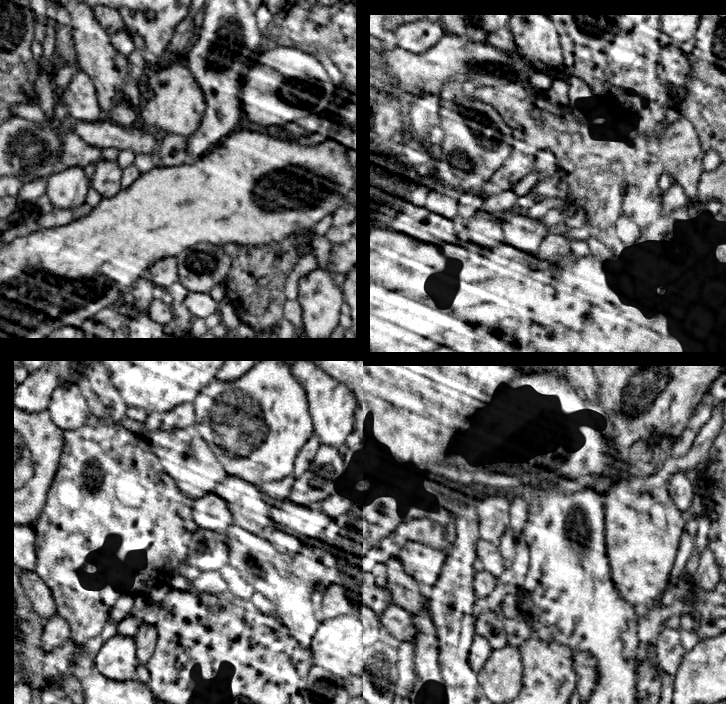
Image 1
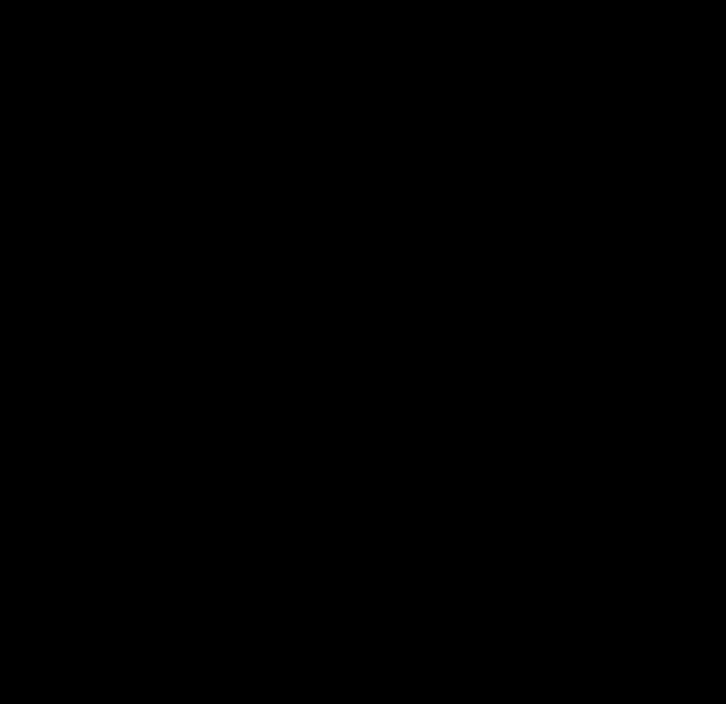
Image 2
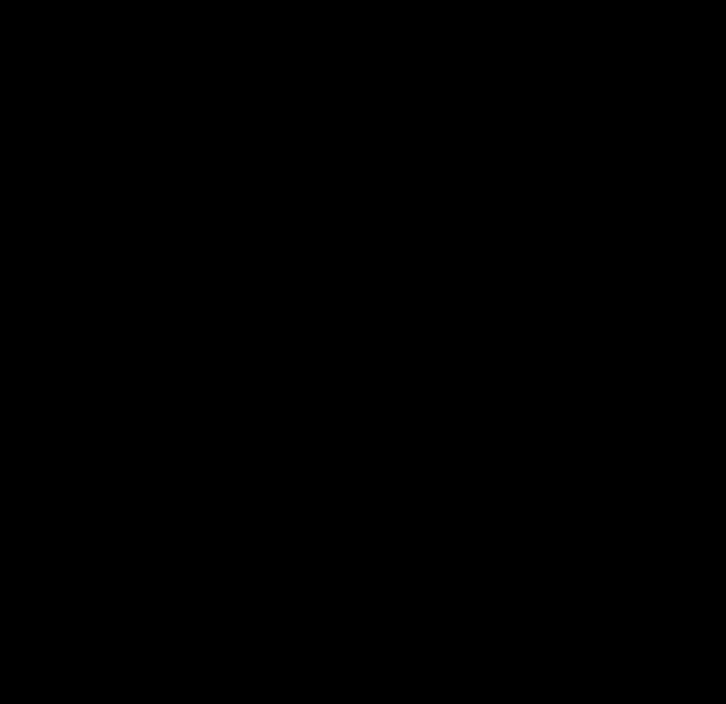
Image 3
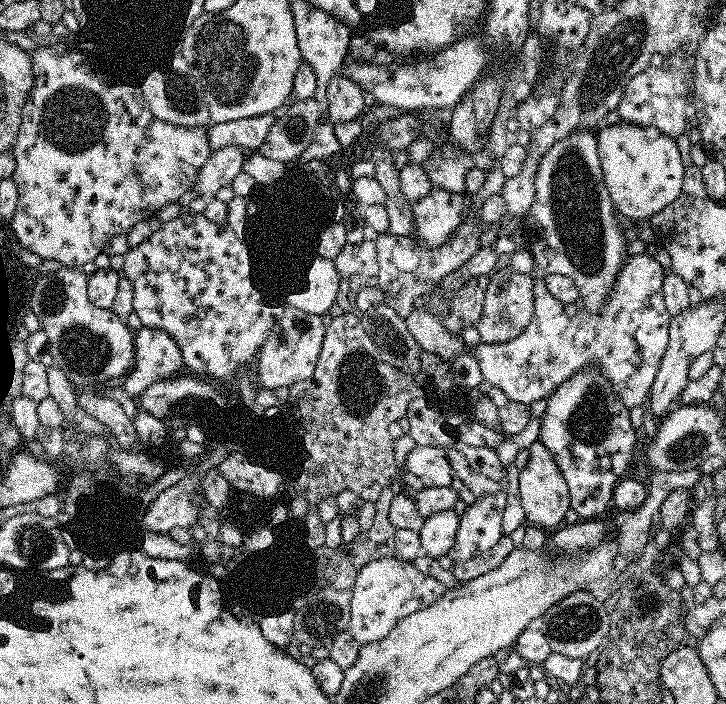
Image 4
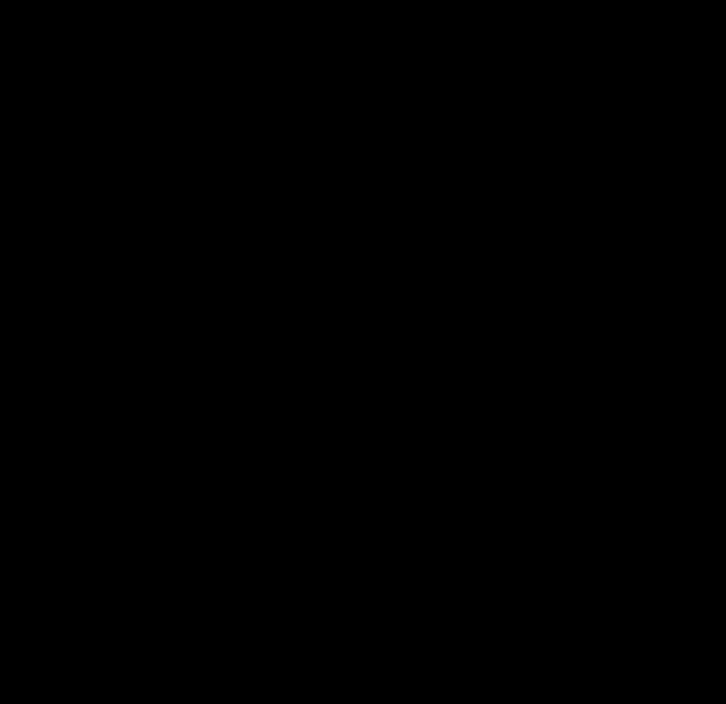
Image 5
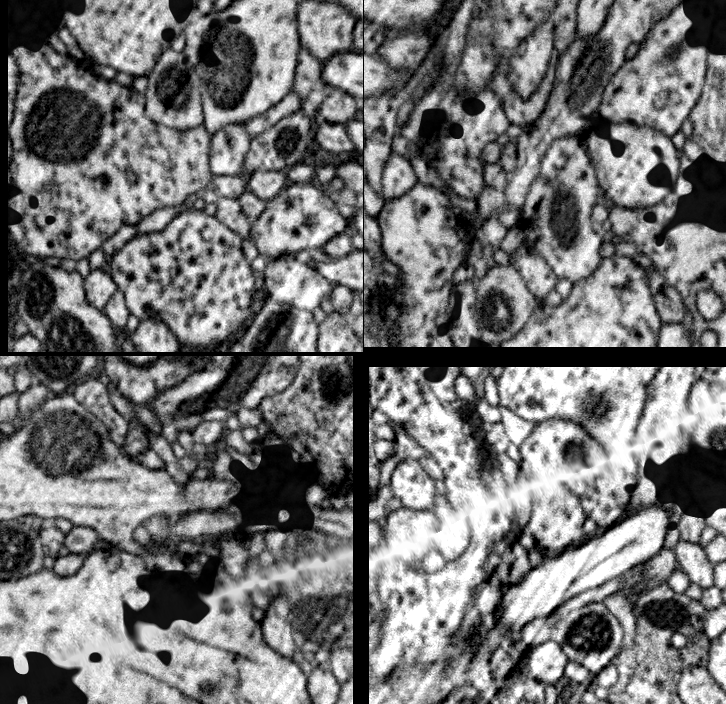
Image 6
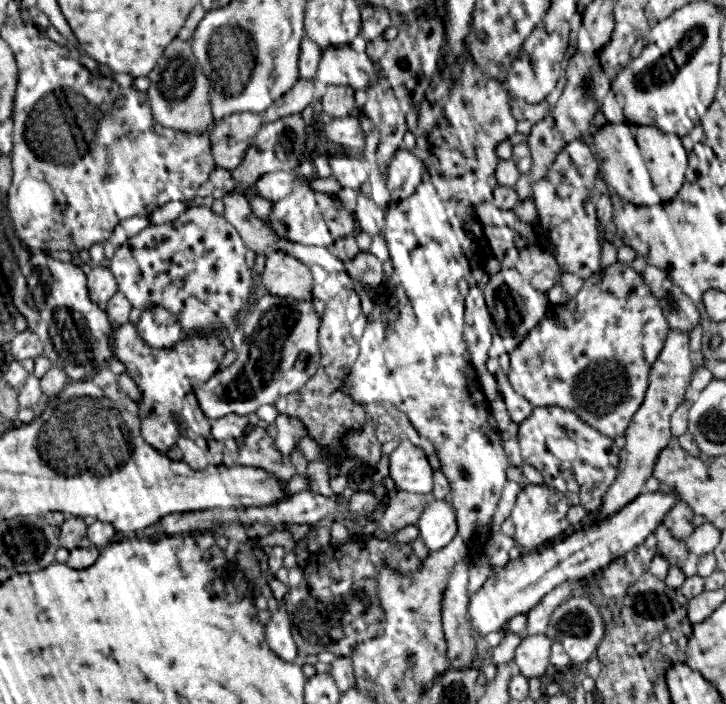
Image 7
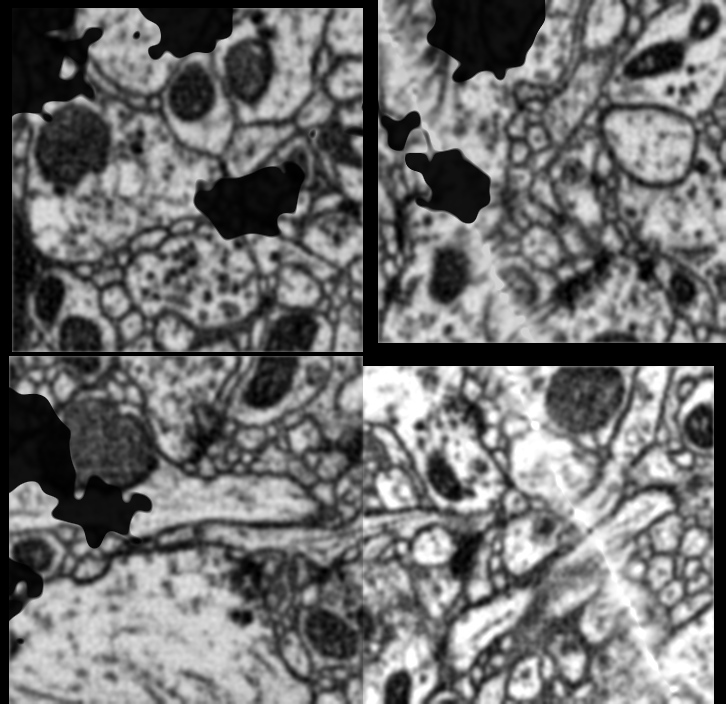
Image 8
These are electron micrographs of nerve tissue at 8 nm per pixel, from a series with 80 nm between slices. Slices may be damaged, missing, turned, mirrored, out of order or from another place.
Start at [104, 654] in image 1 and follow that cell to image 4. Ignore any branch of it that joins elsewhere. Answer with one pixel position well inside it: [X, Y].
[102, 286]

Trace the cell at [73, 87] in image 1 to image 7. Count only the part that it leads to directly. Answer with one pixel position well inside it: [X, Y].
[408, 468]

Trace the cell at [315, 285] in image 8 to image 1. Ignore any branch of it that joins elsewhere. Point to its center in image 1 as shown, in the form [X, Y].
[338, 644]

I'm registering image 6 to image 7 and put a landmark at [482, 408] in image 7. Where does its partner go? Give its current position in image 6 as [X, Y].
[477, 427]

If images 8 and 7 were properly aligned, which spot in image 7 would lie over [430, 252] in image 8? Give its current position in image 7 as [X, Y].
[412, 255]

